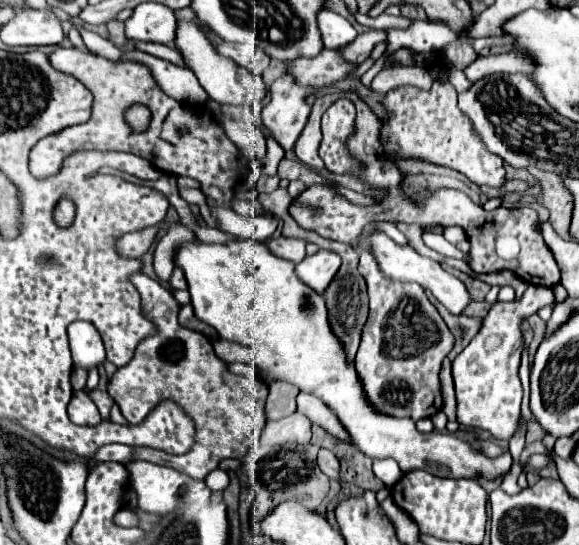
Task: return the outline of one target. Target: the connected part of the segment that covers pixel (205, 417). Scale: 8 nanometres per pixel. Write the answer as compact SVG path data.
M142 272L134 274L130 280L142 296L144 314L158 326L158 334L142 340L136 348L134 358L126 366L116 370L116 374L108 382L108 394L120 406L122 416L130 424L142 422L148 412L164 398L178 402L196 422L196 442L188 450L188 454L168 456L162 450L138 448L138 456L134 456L134 460L148 460L184 472L194 480L204 480L208 472L218 468L220 460L246 456L252 436L260 434L266 424L264 402L268 396L268 386L266 392L264 388L260 392L256 390L256 384L254 388L244 388L242 376L224 380L224 374L228 372L226 362L222 362L214 354L212 344L206 340L206 336L194 330L186 330L178 324L180 304L174 300L174 296L160 282L148 278Z

